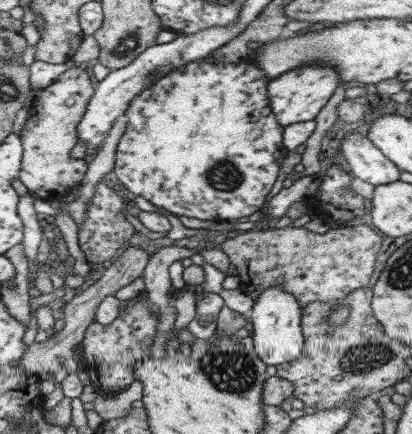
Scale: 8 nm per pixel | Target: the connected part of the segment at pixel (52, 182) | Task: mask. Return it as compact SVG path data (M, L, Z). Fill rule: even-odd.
M71 67L61 73L51 85L32 91L34 101L18 134L22 155L17 179L33 198L47 201L62 199L73 188L77 188L83 179L87 163L83 159L73 159L71 148L79 141L75 128L93 94L94 86L89 78L90 75L85 70Z

